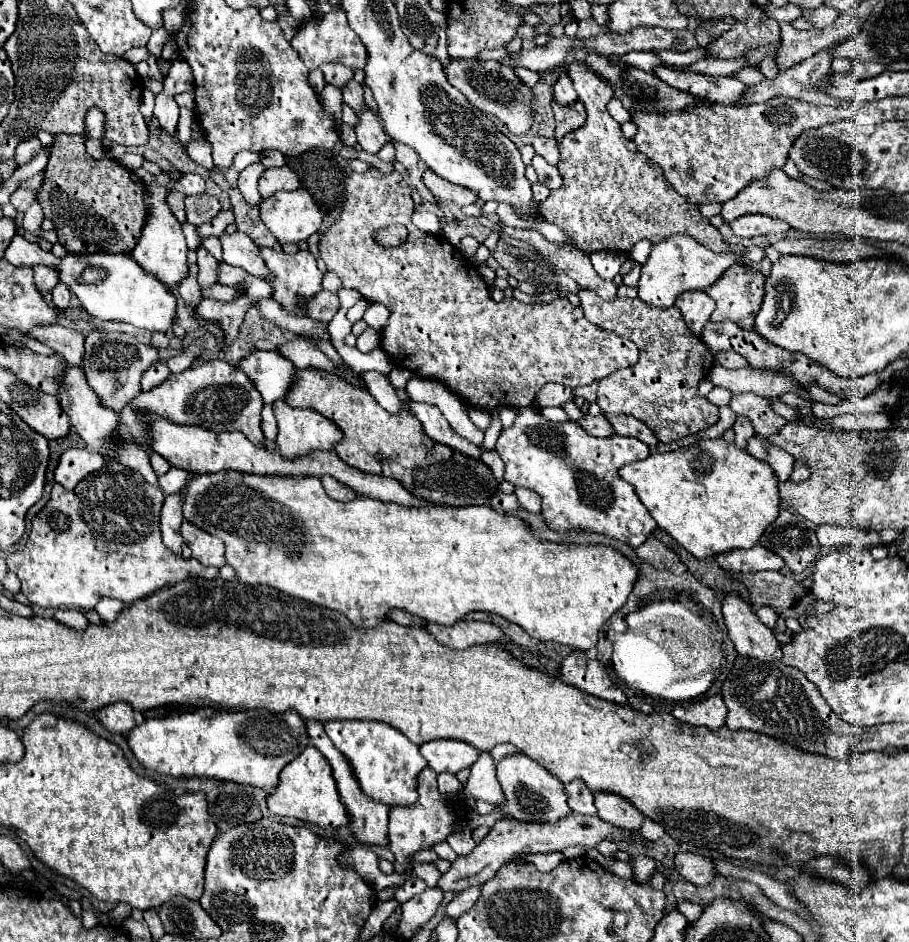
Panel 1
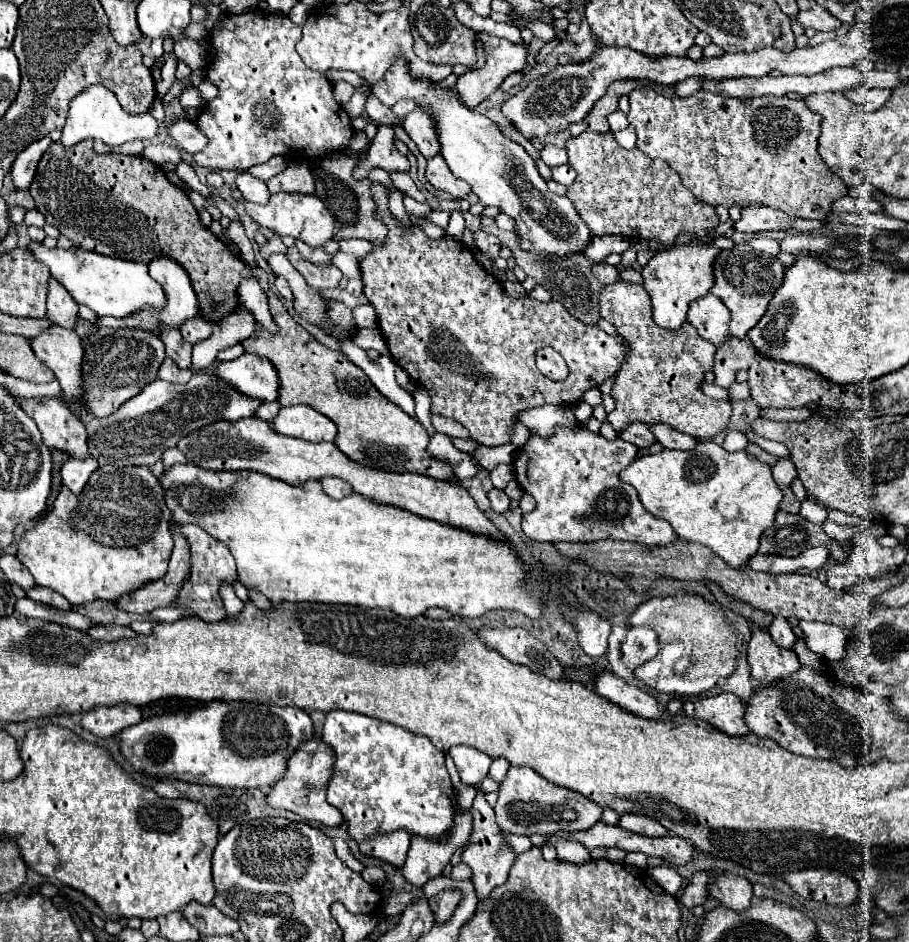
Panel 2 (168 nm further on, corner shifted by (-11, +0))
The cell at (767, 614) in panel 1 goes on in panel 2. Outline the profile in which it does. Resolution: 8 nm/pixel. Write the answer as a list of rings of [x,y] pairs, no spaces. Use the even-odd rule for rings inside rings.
[[[782,616],[774,618],[774,622],[770,624],[768,632],[770,632],[770,638],[772,638],[772,642],[776,642],[776,646],[780,646],[780,648],[786,648],[786,650],[792,650],[792,648],[794,648],[796,636],[794,636],[794,632],[792,632],[792,626],[788,624],[788,620],[786,620],[786,618],[782,618]]]

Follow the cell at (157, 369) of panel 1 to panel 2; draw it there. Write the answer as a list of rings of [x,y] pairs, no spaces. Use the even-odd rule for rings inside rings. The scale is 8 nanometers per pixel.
[[[164,358],[158,370],[158,378],[166,382],[174,382],[174,384],[186,384],[192,378],[192,370],[180,370],[172,358]]]

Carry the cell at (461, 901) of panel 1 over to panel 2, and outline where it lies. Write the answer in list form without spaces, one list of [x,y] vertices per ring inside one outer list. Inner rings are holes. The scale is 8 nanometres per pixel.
[[[478,792],[476,800],[474,800],[474,806],[470,810],[473,820],[473,830],[470,837],[470,846],[464,850],[462,854],[462,862],[468,864],[474,872],[472,880],[476,884],[476,890],[478,890],[478,898],[488,898],[488,894],[506,882],[508,878],[508,872],[510,872],[510,866],[514,864],[516,860],[516,852],[512,850],[512,846],[504,840],[502,836],[502,828],[496,824],[494,820],[494,808],[484,800],[484,792]]]

